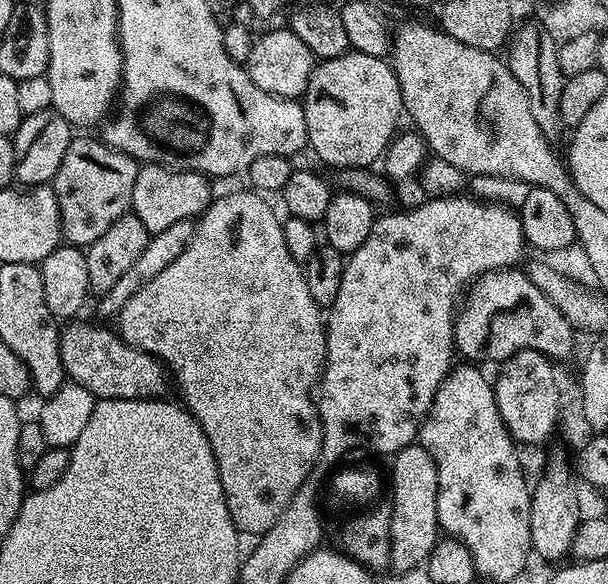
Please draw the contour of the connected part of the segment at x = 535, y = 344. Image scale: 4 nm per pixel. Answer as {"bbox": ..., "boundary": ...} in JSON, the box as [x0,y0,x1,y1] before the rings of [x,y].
{"bbox":[455,267,576,363],"boundary":[[[519,267],[494,269],[491,273],[483,273],[466,290],[461,310],[455,314],[455,348],[460,358],[471,363],[502,363],[510,359],[515,352],[526,349],[541,352],[552,362],[559,363],[574,351],[575,336],[576,330],[567,322],[565,315],[561,315],[561,311]]]}

